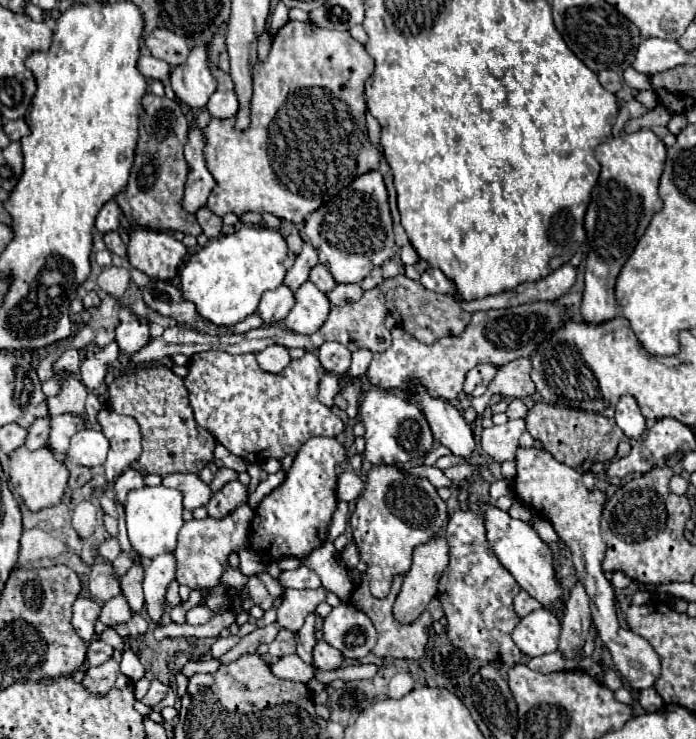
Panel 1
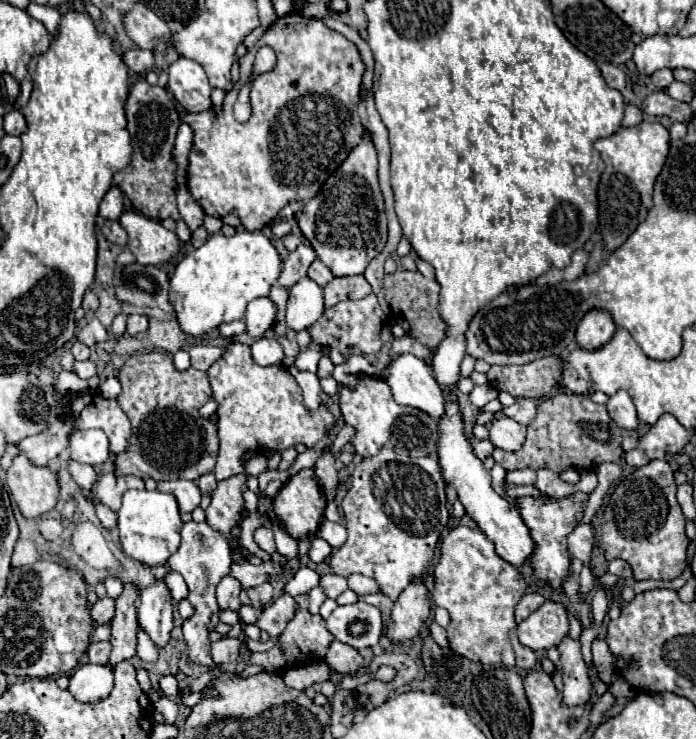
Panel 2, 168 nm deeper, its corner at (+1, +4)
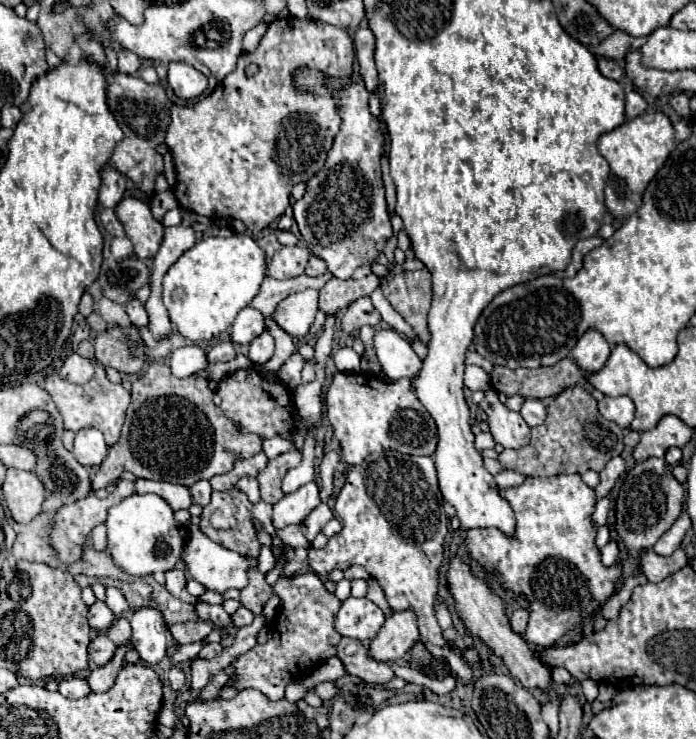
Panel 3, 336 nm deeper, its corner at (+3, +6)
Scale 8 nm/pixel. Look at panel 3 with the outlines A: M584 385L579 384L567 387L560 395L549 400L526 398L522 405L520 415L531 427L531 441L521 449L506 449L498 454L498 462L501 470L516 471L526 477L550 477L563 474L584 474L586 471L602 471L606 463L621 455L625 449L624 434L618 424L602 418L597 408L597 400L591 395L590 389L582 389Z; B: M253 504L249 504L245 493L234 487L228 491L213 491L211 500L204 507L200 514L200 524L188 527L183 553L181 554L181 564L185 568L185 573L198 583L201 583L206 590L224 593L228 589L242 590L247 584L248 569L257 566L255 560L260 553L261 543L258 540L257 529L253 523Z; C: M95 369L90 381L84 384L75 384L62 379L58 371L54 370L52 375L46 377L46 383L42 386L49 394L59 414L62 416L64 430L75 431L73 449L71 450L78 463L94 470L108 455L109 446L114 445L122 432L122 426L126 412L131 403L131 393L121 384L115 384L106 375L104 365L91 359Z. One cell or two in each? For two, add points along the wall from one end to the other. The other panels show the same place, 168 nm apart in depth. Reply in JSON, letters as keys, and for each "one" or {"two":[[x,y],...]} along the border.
{"A":{"two":[[546,401],[545,419],[541,424],[531,428]]},"B":{"two":[[199,526],[203,532],[216,542],[246,557],[255,558]]},"C":{"two":[[75,431],[85,427],[97,428],[109,445]]}}

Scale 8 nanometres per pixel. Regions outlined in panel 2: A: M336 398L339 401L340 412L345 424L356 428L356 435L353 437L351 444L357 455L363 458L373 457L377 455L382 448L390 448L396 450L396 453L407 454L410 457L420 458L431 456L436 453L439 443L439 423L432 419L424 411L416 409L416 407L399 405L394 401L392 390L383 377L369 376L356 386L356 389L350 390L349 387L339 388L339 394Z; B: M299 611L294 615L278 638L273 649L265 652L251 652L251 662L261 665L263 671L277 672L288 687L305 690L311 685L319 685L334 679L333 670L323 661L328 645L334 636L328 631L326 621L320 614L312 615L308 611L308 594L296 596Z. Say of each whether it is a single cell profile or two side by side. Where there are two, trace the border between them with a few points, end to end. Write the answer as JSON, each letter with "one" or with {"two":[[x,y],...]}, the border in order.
{"A":"one","B":{"two":[[322,660],[311,660],[300,666],[289,668],[282,675]]}}

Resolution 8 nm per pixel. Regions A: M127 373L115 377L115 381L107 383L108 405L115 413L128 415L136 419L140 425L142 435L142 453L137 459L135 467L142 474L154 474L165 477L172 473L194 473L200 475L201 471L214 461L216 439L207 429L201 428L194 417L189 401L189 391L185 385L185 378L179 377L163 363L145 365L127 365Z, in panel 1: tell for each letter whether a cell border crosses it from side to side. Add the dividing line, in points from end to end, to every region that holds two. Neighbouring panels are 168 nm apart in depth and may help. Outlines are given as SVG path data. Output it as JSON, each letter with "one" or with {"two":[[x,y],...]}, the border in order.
{"A":"one"}

